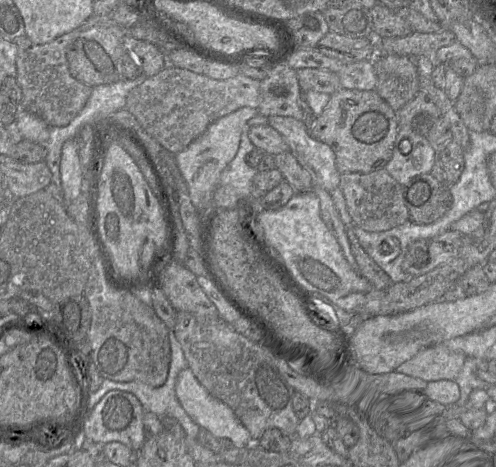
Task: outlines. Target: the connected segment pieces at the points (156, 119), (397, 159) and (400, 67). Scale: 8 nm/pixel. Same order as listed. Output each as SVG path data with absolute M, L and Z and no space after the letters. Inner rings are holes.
M166 65L158 74L147 77L127 96L127 109L141 127L172 154L184 150L215 120L239 108L258 109L260 81L238 73L226 80Z
M399 129L392 157L384 166L387 173L399 184L404 186L413 177L429 173L437 160L437 153L428 141L427 137L414 130ZM403 139L408 139L412 149L408 154L400 150Z
M377 53L373 59L377 93L397 112L420 91L419 74L411 57Z

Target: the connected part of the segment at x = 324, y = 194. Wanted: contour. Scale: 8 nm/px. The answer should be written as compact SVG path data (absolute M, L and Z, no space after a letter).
M313 186L313 192L319 199L320 215L323 222L339 244L346 261L356 269L356 261L347 236L347 227L338 216L330 193L319 186Z

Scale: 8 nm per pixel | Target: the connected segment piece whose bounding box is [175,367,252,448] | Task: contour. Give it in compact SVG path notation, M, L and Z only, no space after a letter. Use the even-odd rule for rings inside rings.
M189 367L179 372L175 392L183 409L199 427L205 428L217 438L229 439L239 448L247 448L252 444L249 431L241 423L234 411L224 402L213 397L201 385Z

